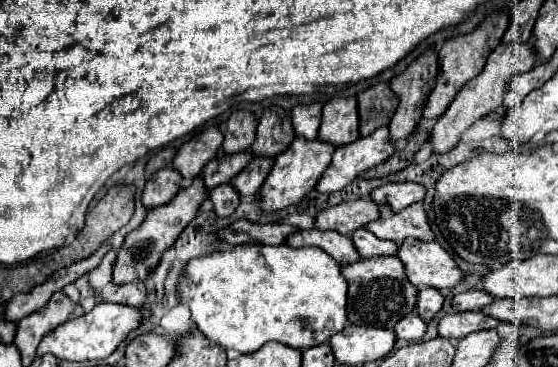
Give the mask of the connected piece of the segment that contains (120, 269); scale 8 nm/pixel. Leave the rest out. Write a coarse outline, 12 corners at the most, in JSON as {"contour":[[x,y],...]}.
{"contour":[[201,175],[127,235],[113,281],[143,281],[207,199]]}

